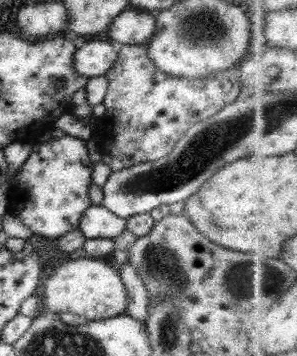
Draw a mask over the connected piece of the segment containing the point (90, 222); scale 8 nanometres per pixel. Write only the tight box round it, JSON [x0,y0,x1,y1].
[79,204,125,239]

